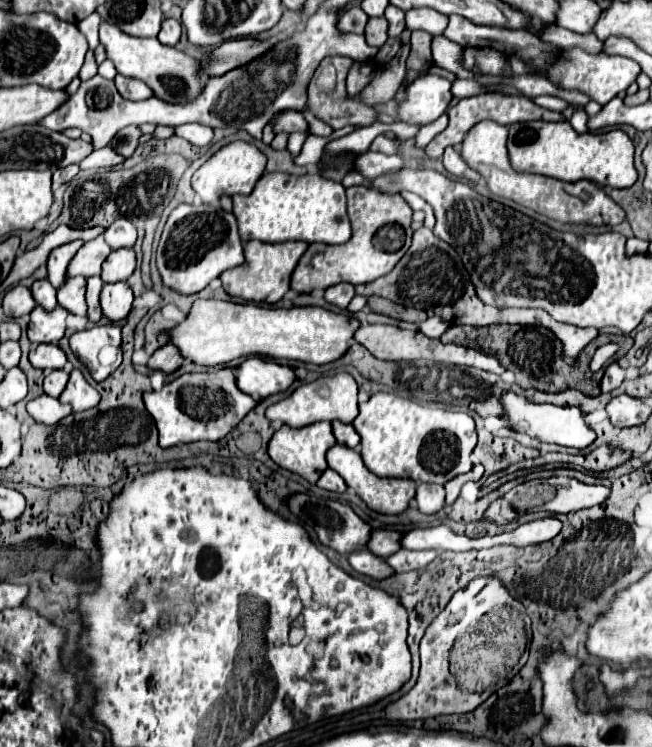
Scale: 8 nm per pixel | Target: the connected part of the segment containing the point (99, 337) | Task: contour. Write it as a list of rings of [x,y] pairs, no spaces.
[[[108,323],[108,325],[94,325],[90,329],[78,331],[70,337],[70,347],[76,353],[76,357],[90,369],[92,377],[96,381],[104,381],[122,363],[122,327],[116,323]]]

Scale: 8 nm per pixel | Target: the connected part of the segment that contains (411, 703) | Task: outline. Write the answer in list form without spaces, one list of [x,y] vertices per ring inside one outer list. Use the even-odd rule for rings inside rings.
[[[478,577],[468,583],[466,589],[458,591],[452,601],[446,605],[446,609],[430,623],[426,629],[422,643],[420,643],[420,677],[418,683],[396,703],[390,703],[382,713],[384,719],[392,721],[410,721],[410,719],[428,719],[428,717],[438,717],[438,715],[450,715],[450,713],[470,713],[474,711],[480,703],[484,703],[490,693],[462,693],[458,689],[458,683],[450,675],[450,649],[454,649],[454,641],[466,633],[466,629],[474,629],[482,617],[490,617],[490,609],[502,609],[502,605],[510,605],[510,609],[518,609],[522,613],[522,603],[510,597],[508,589],[498,581],[490,577]],[[448,683],[452,683],[452,695],[448,689]],[[446,699],[452,699],[452,703],[446,703]]]

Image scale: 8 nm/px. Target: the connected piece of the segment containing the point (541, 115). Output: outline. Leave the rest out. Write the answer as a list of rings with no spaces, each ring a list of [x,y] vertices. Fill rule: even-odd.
[[[484,93],[484,95],[462,99],[462,101],[458,101],[458,105],[454,105],[448,111],[448,117],[450,117],[448,127],[428,143],[428,155],[430,155],[430,159],[440,159],[442,153],[444,153],[444,149],[448,145],[462,143],[464,137],[466,137],[466,133],[476,123],[480,123],[484,119],[492,119],[492,121],[496,121],[500,125],[512,125],[512,123],[520,123],[520,121],[530,121],[530,119],[540,119],[540,121],[562,121],[564,119],[562,113],[542,109],[542,107],[534,105],[534,101],[528,99],[528,97],[506,97],[506,95],[500,95],[500,93]]]

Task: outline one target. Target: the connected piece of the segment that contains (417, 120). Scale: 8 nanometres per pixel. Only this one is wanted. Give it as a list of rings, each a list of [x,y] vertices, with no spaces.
[[[424,75],[412,81],[404,99],[398,101],[398,121],[408,125],[428,125],[436,121],[452,101],[450,81],[438,75]]]

